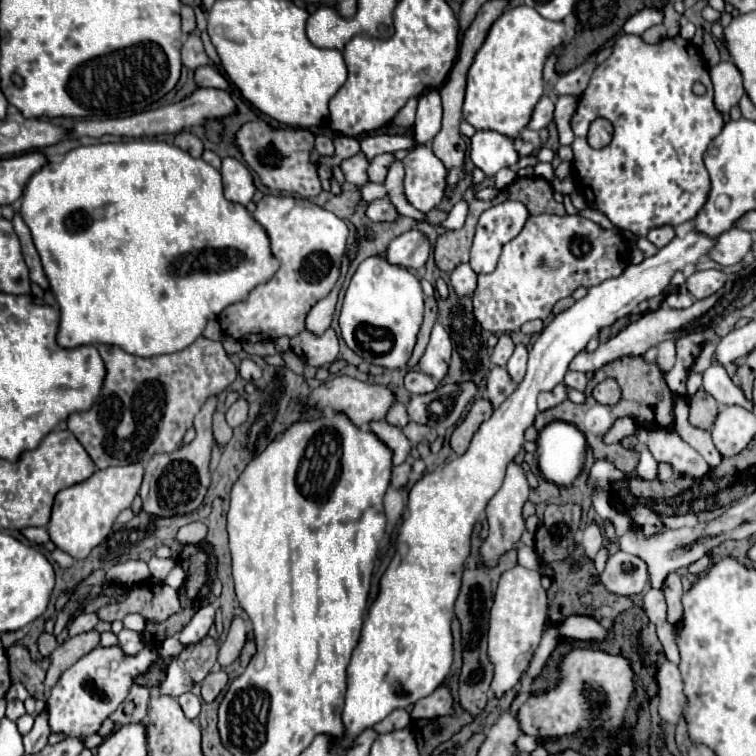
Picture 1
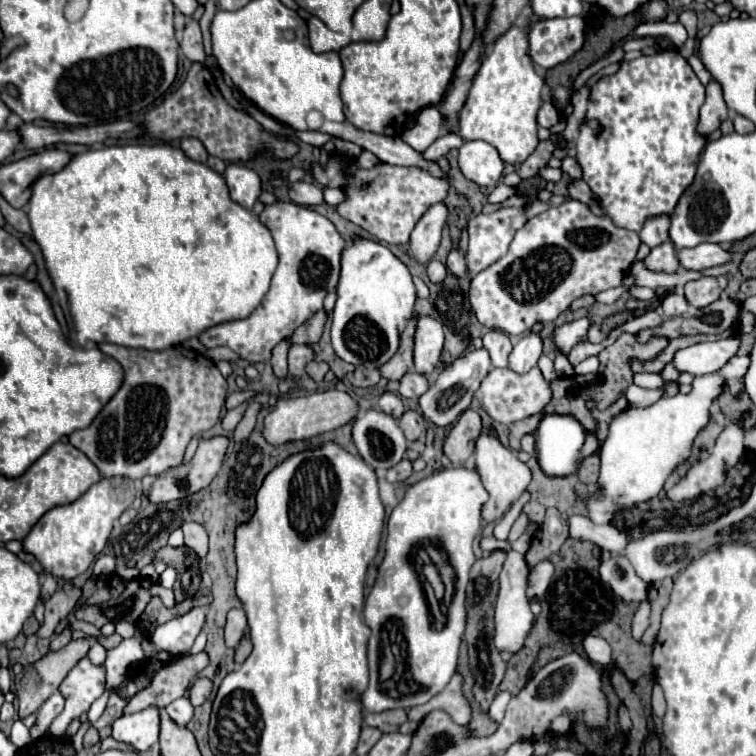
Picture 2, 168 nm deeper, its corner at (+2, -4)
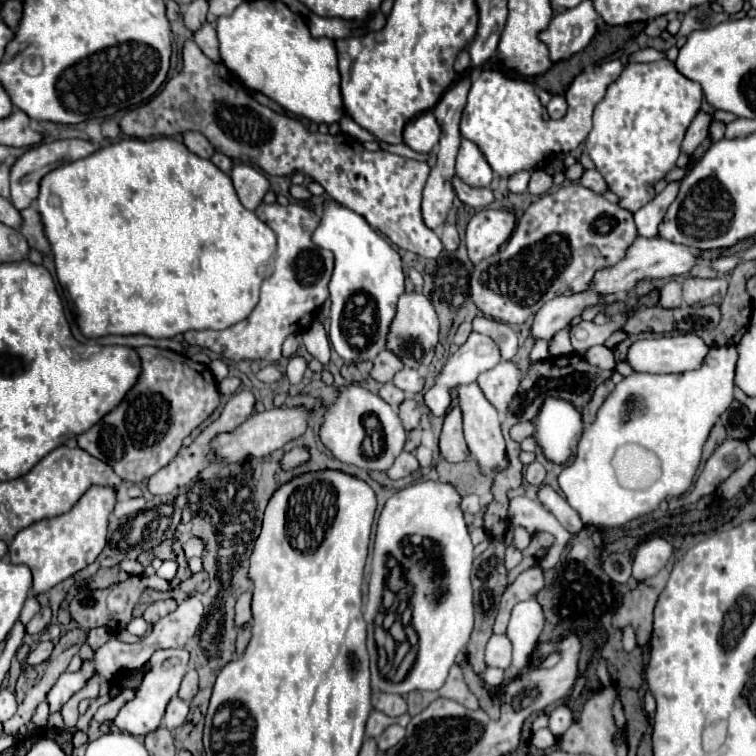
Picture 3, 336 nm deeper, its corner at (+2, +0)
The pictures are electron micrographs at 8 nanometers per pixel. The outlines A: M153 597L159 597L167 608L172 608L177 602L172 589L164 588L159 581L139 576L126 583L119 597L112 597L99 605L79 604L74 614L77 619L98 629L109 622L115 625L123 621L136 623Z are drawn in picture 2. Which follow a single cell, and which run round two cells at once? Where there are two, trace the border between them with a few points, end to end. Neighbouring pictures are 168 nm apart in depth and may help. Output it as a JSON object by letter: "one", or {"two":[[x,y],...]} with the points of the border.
{"A":"one"}

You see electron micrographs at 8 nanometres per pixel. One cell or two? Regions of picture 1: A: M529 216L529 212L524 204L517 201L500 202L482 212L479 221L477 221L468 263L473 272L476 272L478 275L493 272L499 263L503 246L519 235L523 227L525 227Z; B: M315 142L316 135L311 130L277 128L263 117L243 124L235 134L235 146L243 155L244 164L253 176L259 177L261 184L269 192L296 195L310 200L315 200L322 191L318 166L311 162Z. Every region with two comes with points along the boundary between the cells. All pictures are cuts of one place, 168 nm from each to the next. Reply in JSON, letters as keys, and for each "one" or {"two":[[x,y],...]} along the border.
{"A":"one","B":"one"}

